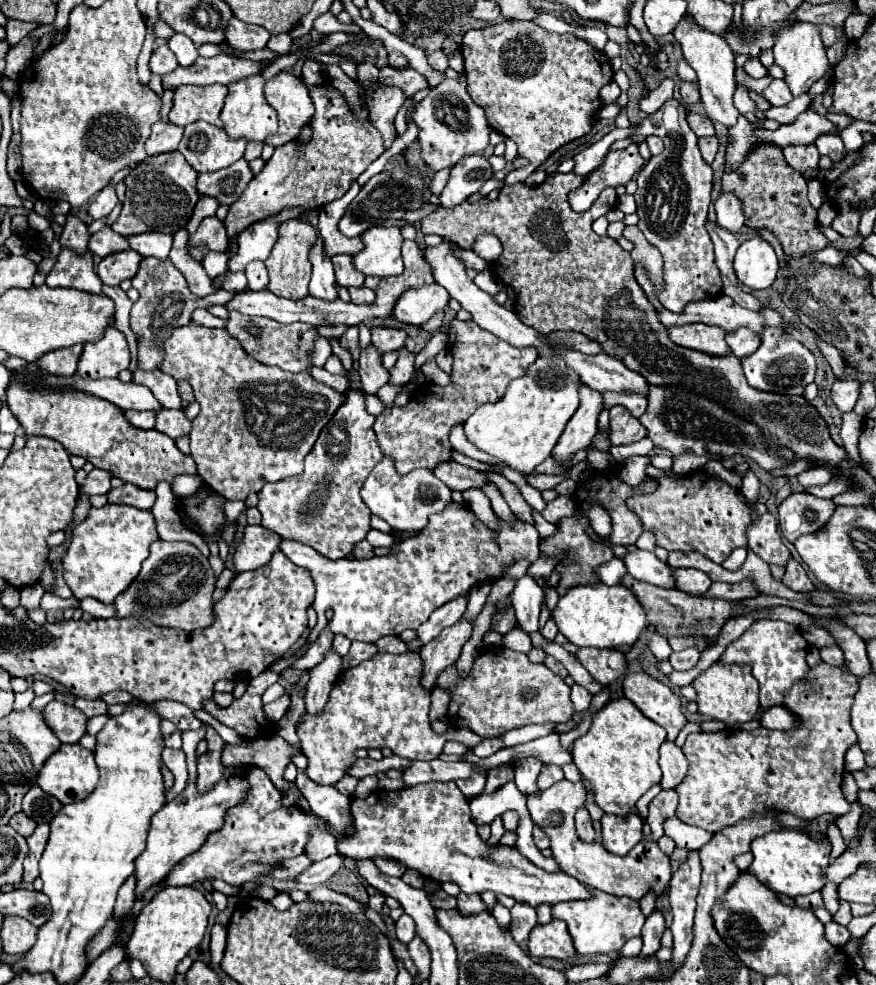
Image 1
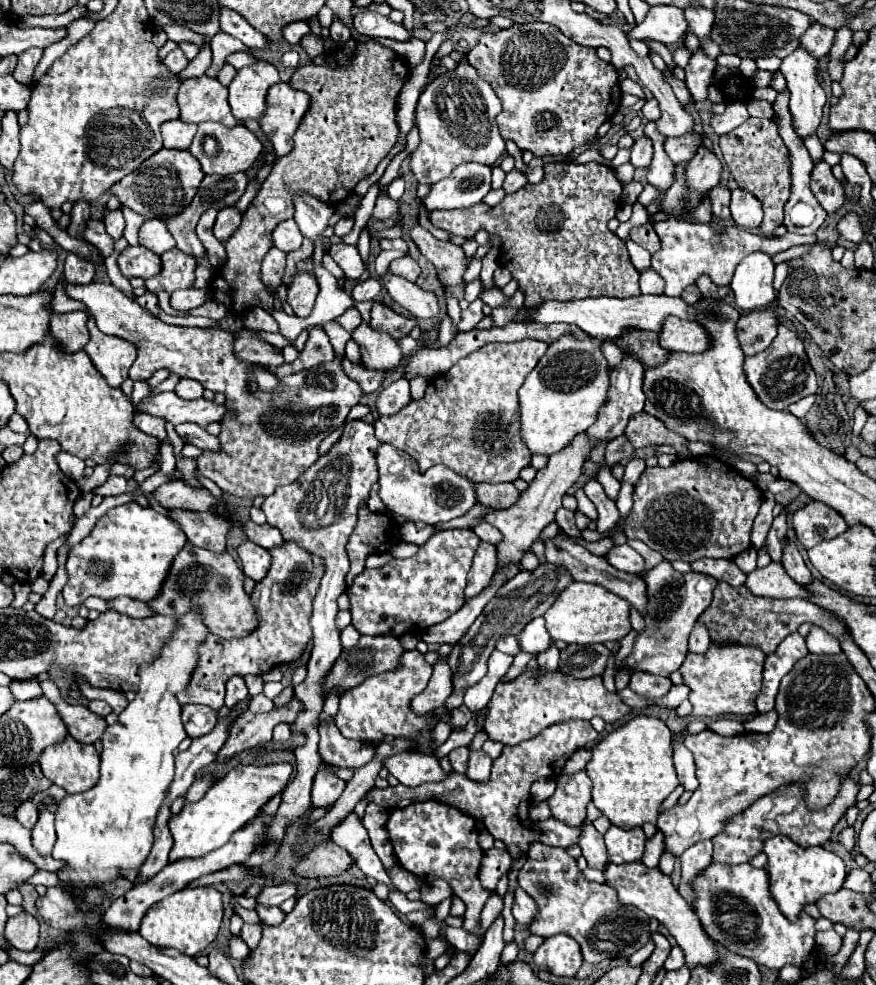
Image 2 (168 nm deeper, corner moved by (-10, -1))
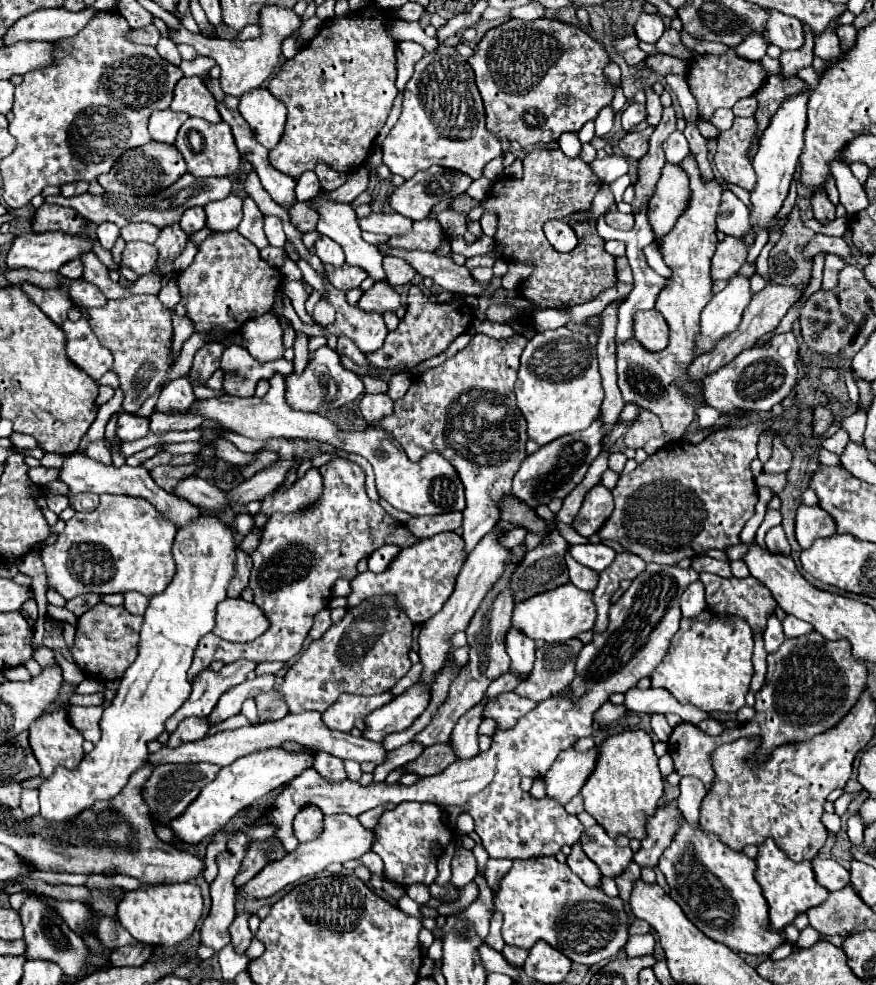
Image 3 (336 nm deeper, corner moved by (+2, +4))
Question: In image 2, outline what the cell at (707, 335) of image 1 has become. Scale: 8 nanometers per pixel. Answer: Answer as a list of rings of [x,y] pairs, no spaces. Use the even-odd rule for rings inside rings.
[[[666,317],[666,325],[662,325],[660,331],[660,345],[670,351],[704,353],[706,349],[710,349],[710,333],[694,321]]]

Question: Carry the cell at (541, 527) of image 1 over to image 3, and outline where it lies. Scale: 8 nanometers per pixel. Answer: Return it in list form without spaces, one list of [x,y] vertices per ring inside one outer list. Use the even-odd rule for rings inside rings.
[[[770,410],[762,422],[754,422],[744,428],[726,428],[712,432],[700,444],[678,440],[648,456],[648,460],[638,464],[634,472],[620,476],[618,486],[612,490],[616,508],[610,520],[602,526],[602,532],[598,532],[600,538],[622,544],[626,550],[640,556],[646,564],[656,562],[666,566],[674,566],[682,558],[690,558],[708,548],[724,550],[728,544],[738,544],[740,532],[744,524],[754,516],[754,506],[758,502],[758,486],[750,469],[752,460],[756,458],[758,436],[776,418],[776,410]]]

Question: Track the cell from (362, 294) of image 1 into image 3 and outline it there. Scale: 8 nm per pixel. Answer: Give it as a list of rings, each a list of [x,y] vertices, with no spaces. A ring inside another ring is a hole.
[[[324,264],[324,278],[338,290],[346,292],[352,288],[358,288],[362,284],[362,280],[368,276],[366,270],[362,268],[354,268],[350,264],[344,266],[332,266],[332,264]]]

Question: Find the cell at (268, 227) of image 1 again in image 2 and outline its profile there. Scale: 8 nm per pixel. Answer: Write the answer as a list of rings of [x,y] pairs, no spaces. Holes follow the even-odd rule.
[[[286,219],[282,223],[276,225],[276,229],[272,231],[272,245],[282,249],[284,253],[296,251],[302,245],[302,233],[298,231],[298,225],[294,219]]]

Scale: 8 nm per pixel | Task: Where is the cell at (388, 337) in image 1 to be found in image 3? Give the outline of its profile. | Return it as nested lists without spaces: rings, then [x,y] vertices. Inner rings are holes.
[[[382,280],[364,292],[356,306],[364,308],[366,312],[378,312],[378,314],[384,314],[386,310],[396,312],[400,308],[400,294],[386,280]]]

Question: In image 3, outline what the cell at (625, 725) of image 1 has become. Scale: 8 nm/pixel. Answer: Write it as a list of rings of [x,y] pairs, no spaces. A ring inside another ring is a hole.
[[[624,730],[606,738],[598,748],[598,764],[586,780],[580,796],[584,810],[606,830],[610,838],[620,834],[636,840],[646,838],[646,818],[654,816],[658,800],[664,794],[664,782],[658,768],[658,758],[652,750],[652,740],[644,730]]]

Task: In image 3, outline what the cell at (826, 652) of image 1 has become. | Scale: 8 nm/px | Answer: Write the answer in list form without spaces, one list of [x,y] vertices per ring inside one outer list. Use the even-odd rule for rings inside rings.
[[[790,614],[782,620],[782,630],[786,638],[798,638],[798,636],[804,636],[806,632],[812,632],[810,624],[806,624],[804,620],[794,620],[794,616]]]

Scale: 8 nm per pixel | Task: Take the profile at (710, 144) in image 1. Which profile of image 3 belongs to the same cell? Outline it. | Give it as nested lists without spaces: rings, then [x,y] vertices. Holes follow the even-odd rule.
[[[666,164],[662,176],[658,180],[658,188],[654,192],[654,200],[650,200],[648,222],[654,232],[654,240],[662,238],[674,226],[674,220],[686,208],[686,200],[690,198],[688,176],[678,168],[678,164]]]

